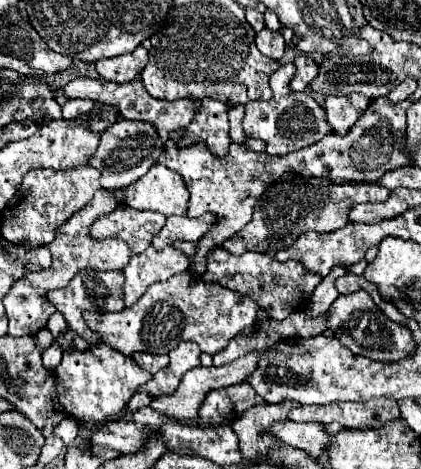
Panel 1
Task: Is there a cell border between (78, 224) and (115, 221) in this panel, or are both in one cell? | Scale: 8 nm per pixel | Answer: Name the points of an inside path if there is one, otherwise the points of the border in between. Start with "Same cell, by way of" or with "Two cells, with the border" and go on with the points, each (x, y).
Two cells, with the border (119, 203), (115, 210), (102, 214), (98, 216), (97, 220), (93, 221), (93, 224), (89, 227), (89, 237), (99, 241), (120, 239), (129, 246)

